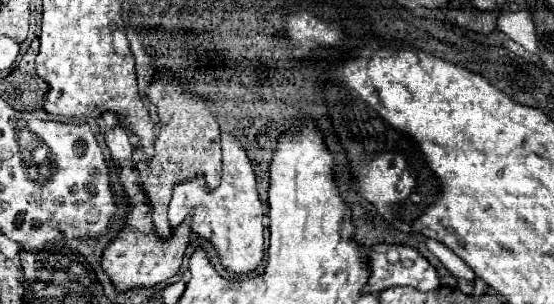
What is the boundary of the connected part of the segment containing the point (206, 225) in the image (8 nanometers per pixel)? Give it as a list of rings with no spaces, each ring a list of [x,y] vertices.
[[[223,133],[223,173],[221,173],[221,185],[215,191],[205,189],[203,177],[195,177],[187,183],[179,183],[173,189],[173,197],[169,203],[169,225],[171,231],[181,225],[187,217],[191,219],[191,229],[197,237],[207,239],[223,269],[231,273],[251,273],[255,271],[263,261],[263,205],[257,193],[255,173],[253,165],[241,147],[241,143]]]

